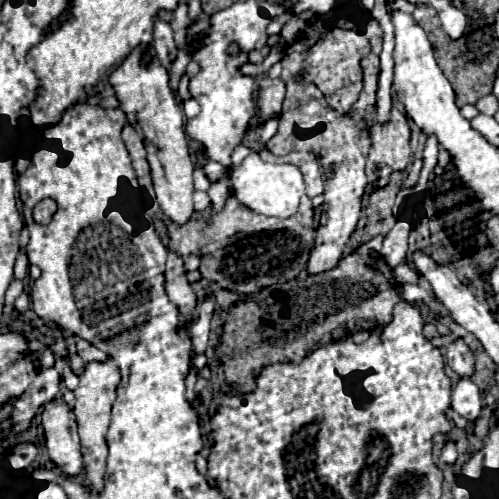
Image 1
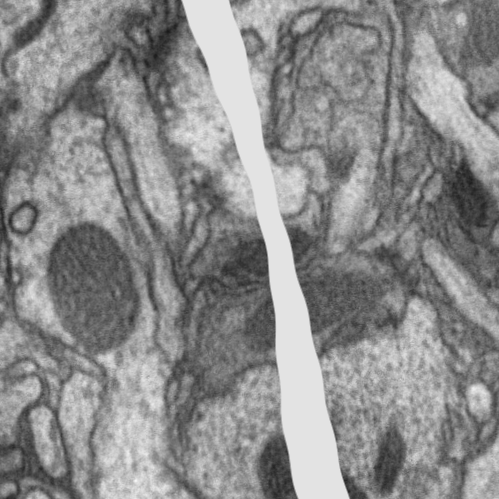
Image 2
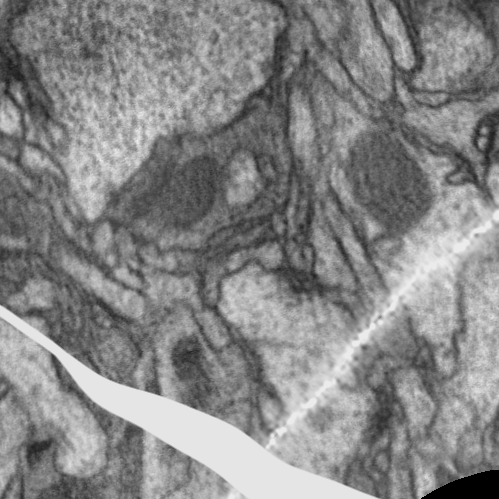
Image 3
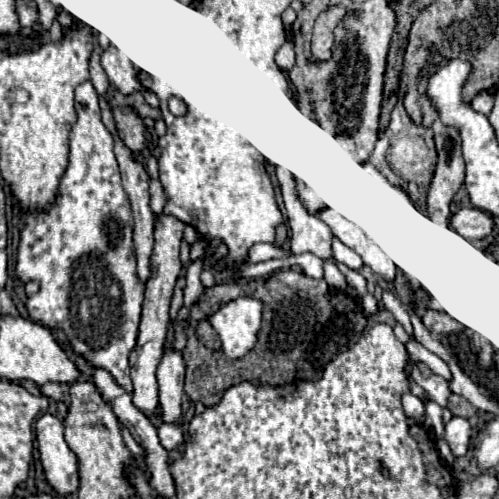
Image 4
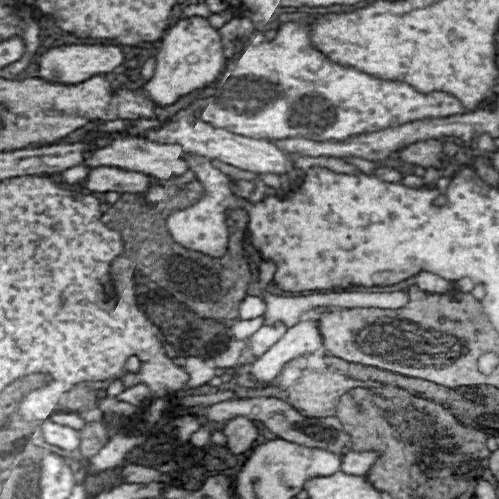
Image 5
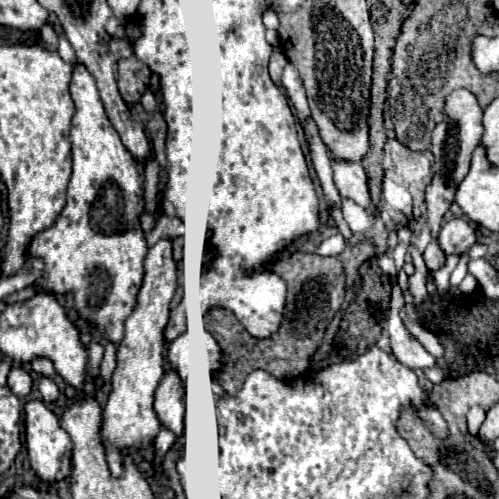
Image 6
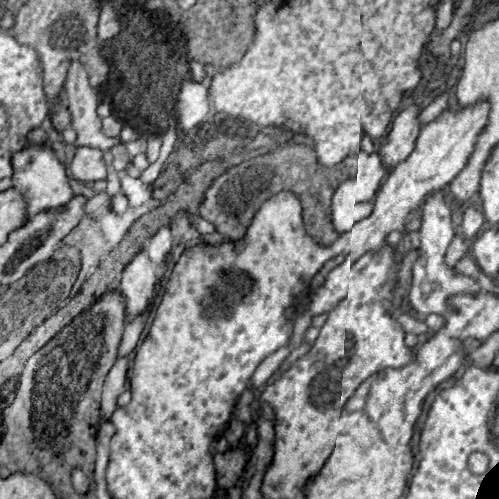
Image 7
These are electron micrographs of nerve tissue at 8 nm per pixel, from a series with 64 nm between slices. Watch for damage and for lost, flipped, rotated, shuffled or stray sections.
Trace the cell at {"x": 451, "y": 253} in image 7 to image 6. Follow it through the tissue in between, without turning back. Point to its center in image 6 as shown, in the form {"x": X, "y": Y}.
{"x": 41, "y": 366}

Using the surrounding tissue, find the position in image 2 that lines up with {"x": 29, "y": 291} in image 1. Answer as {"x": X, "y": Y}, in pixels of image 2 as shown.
{"x": 9, "y": 298}

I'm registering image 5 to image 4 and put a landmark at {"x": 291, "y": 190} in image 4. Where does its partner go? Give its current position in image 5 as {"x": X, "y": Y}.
{"x": 330, "y": 302}

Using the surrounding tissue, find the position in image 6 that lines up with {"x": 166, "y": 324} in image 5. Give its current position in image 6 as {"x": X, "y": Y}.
{"x": 362, "y": 327}

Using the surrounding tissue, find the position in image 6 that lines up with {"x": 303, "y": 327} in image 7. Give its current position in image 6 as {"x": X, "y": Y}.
{"x": 159, "y": 230}

